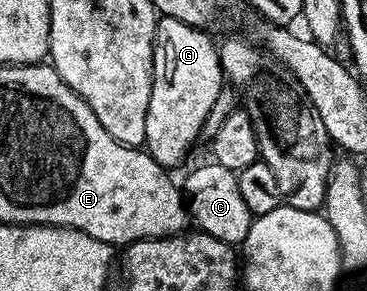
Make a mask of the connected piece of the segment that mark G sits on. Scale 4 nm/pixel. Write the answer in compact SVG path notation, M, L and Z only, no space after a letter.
M158 17L157 39L153 45L153 83L151 84L151 100L147 108L147 132L144 149L159 165L174 168L189 154L189 149L197 142L217 97L223 86L223 71L218 47L213 46L210 35L203 30L183 24L183 20L171 20Z

